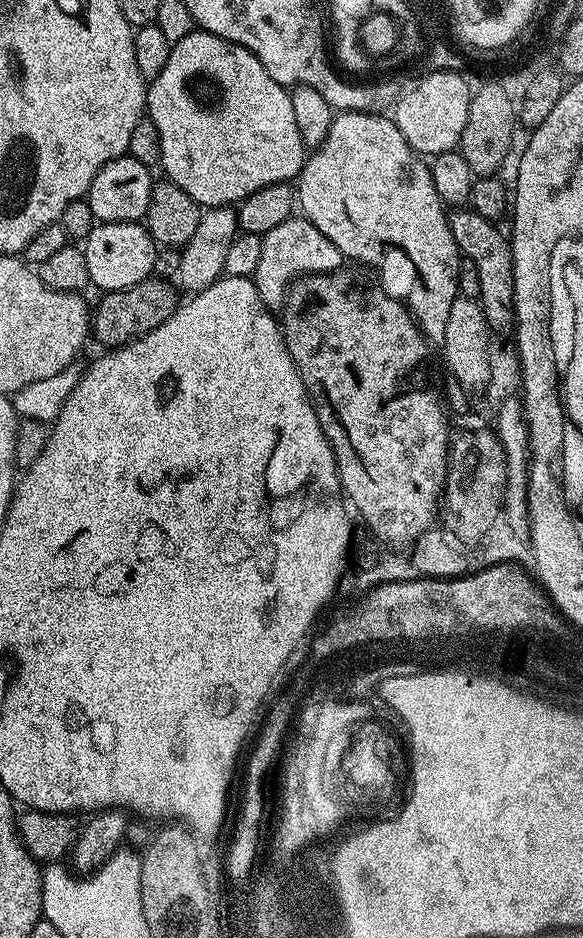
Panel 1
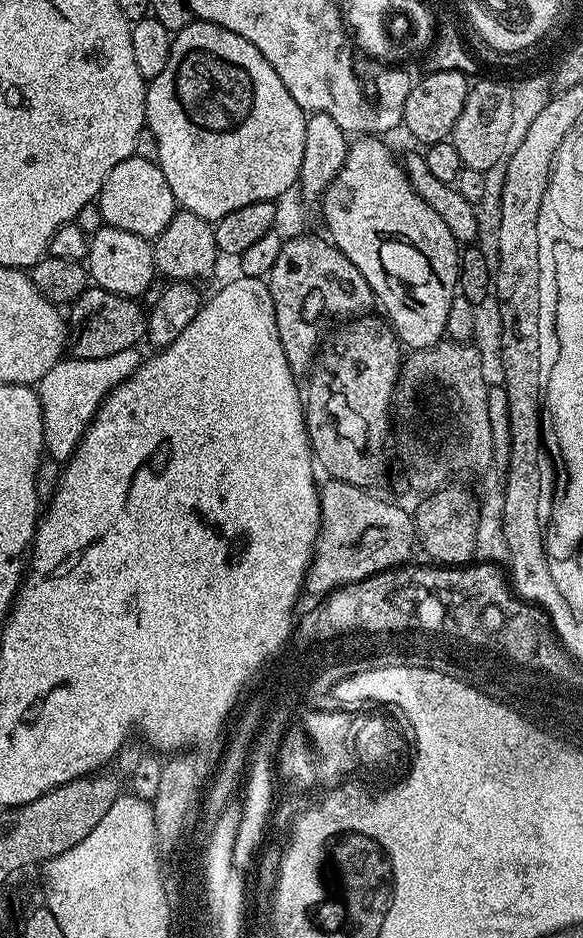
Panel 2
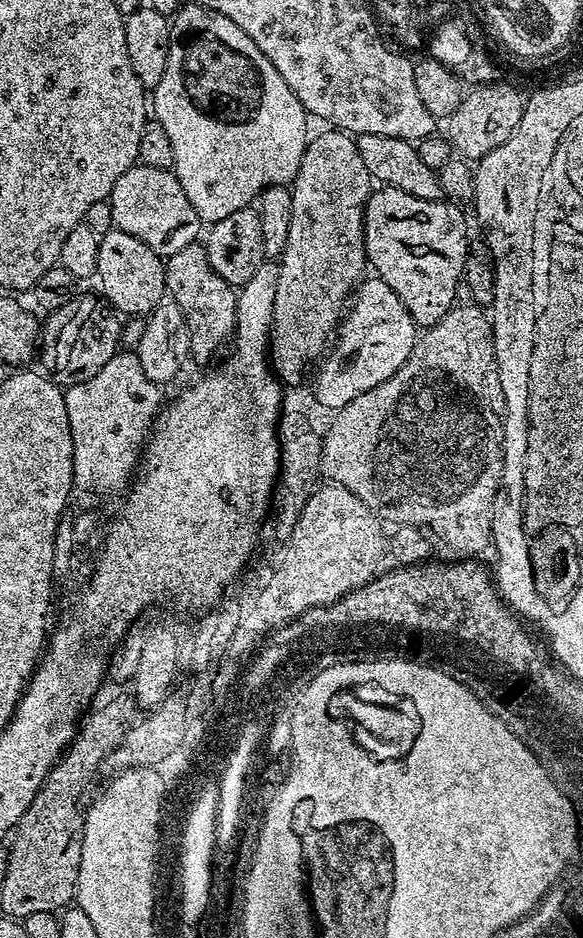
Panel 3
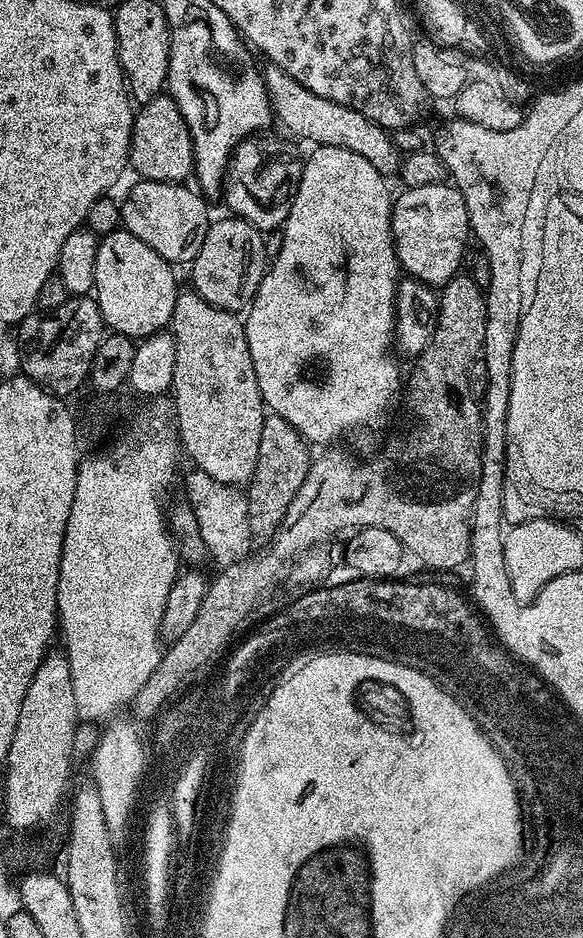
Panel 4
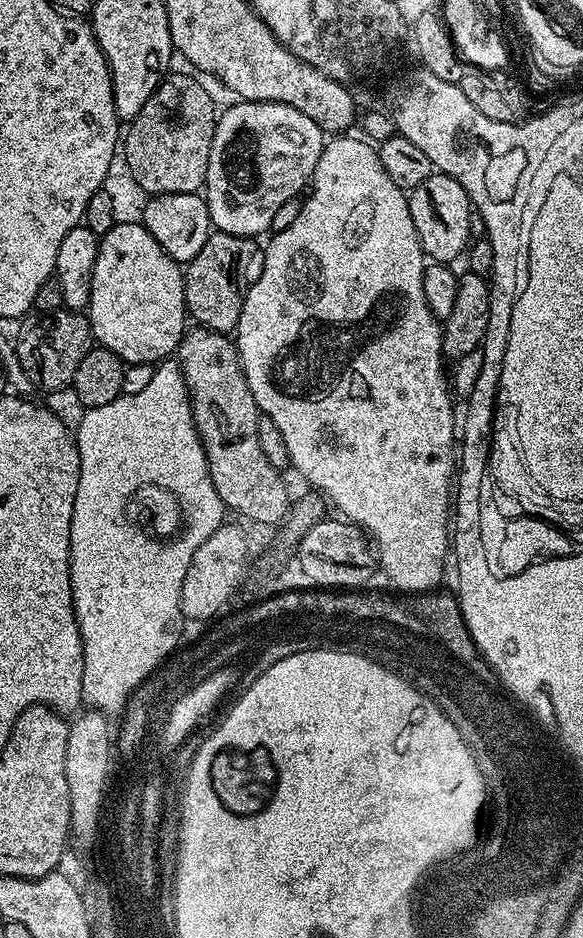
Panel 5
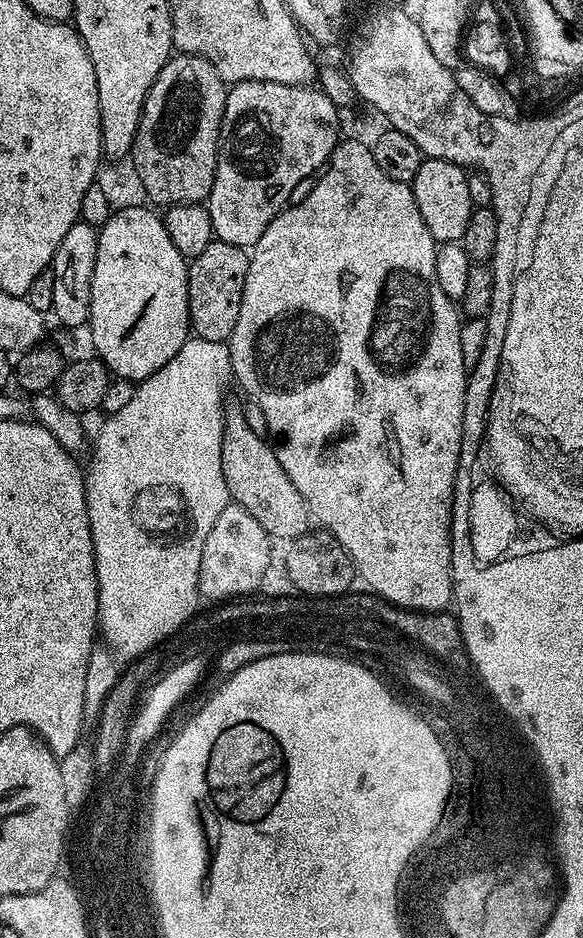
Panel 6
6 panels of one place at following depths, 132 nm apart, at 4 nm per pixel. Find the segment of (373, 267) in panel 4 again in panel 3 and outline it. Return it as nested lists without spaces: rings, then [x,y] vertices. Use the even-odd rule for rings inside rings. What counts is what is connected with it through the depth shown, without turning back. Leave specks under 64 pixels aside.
[[[339,130],[324,131],[328,132],[320,132],[317,136],[315,133],[309,139],[302,166],[290,185],[290,234],[286,234],[284,252],[278,257],[280,269],[278,290],[274,290],[272,307],[270,367],[285,385],[298,383],[304,376],[304,367],[325,351],[324,339],[333,335],[342,319],[346,301],[351,297],[356,285],[366,276],[364,205],[373,191],[374,181],[366,166],[362,166],[362,154],[358,154],[355,139],[349,133]]]

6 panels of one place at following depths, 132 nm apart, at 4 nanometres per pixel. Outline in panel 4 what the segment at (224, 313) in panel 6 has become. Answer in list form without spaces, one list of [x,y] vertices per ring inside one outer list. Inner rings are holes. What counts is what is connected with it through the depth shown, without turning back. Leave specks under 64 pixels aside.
[[[231,214],[225,217],[225,220],[213,219],[209,223],[206,238],[202,238],[198,254],[190,261],[190,288],[202,298],[206,298],[210,306],[240,314],[251,304],[256,287],[262,282],[266,271],[265,237],[260,229],[255,228],[250,222]]]

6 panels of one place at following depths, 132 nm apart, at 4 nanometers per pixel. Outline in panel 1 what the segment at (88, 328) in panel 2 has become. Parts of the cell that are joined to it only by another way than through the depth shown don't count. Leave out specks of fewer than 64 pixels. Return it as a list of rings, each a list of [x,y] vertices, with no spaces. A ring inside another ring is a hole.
[[[149,278],[130,286],[126,290],[103,293],[100,301],[94,304],[94,311],[90,316],[90,332],[100,344],[105,344],[105,349],[111,350],[120,348],[130,341],[136,340],[139,336],[150,334],[166,318],[176,313],[178,307],[178,292],[167,280]]]

